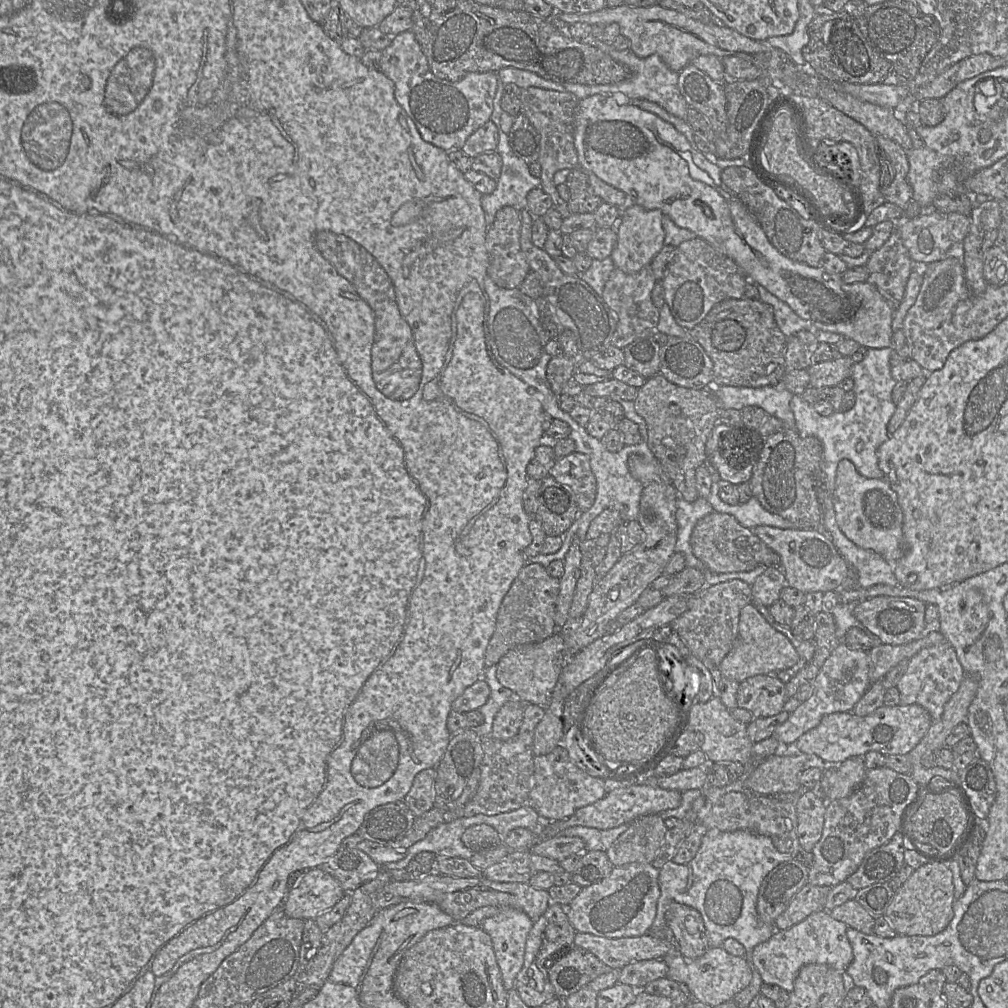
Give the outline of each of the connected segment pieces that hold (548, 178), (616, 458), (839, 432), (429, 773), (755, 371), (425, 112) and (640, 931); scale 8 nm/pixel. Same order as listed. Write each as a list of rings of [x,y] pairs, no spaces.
[[[528,87],[520,95],[521,112],[531,121],[540,135],[540,154],[538,162],[541,165],[542,190],[552,199],[555,208],[563,219],[572,215],[565,202],[557,191],[553,181],[554,174],[561,169],[580,168],[578,154],[574,144],[575,118],[579,99],[569,92],[558,92],[537,87]]]
[[[550,395],[550,403],[546,402],[546,408],[543,407],[549,419],[558,419],[566,422],[570,429],[570,436],[575,443],[575,451],[583,453],[589,457],[590,466],[596,479],[597,489],[596,497],[593,505],[584,512],[579,512],[577,519],[563,536],[562,547],[552,554],[538,554],[534,557],[526,559],[526,563],[539,563],[547,567],[550,562],[554,560],[564,560],[566,553],[572,545],[581,545],[587,541],[586,534],[590,523],[604,510],[613,509],[620,513],[623,521],[637,520],[639,513],[639,502],[643,491],[643,484],[635,479],[629,472],[627,460],[632,454],[638,454],[645,458],[645,460],[654,460],[655,456],[649,449],[646,442],[641,442],[636,445],[625,445],[619,452],[608,451],[602,442],[589,435],[586,429],[580,426],[569,413],[564,412],[558,406],[558,397]]]
[[[892,347],[870,348],[860,362],[854,363],[850,378],[854,382],[852,391],[855,404],[846,412],[835,411],[830,416],[821,416],[800,395],[794,395],[791,399],[791,410],[799,434],[802,437],[815,437],[823,446],[822,470],[829,489],[833,491],[837,466],[842,459],[850,460],[859,474],[866,478],[883,479],[883,472],[878,466],[877,451],[889,437],[887,425],[896,408],[891,398],[893,387],[897,383],[891,376],[891,354]]]
[[[434,768],[424,769],[415,776],[412,786],[404,798],[404,802],[415,817],[435,807],[435,778]]]
[[[728,299],[716,304],[706,317],[688,331],[688,336],[699,343],[713,362],[713,386],[758,388],[781,383],[787,373],[785,352],[788,338],[775,321],[773,307],[762,300]]]
[[[412,30],[394,36],[381,55],[380,72],[394,82],[396,101],[413,120],[424,141],[446,152],[461,150],[468,137],[490,120],[499,82],[496,72],[470,73],[457,82],[436,77]]]
[[[630,863],[613,867],[611,873],[600,882],[581,889],[566,907],[568,919],[576,932],[589,933],[606,938],[637,937],[648,933],[656,915],[660,896],[659,870],[651,863]]]

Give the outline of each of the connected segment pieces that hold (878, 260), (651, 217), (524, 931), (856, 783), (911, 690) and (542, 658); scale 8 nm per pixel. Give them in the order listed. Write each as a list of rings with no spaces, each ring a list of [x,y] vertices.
[[[896,223],[895,230],[892,232],[889,239],[880,249],[870,254],[870,258],[865,267],[869,273],[867,282],[877,288],[879,293],[895,311],[903,299],[908,279],[911,272],[914,270],[914,262],[903,244],[899,228],[896,228]]]
[[[629,203],[621,209],[621,216],[615,226],[617,242],[611,254],[616,268],[626,273],[636,273],[651,265],[654,257],[664,246],[662,217],[661,210],[649,210],[634,203]]]
[[[501,908],[481,925],[491,938],[503,986],[507,991],[515,987],[516,976],[523,966],[526,940],[533,922],[519,909]]]
[[[851,757],[837,766],[828,779],[825,801],[851,795],[864,781],[867,769],[863,757]]]
[[[947,642],[924,648],[913,656],[899,682],[900,705],[918,704],[924,707],[934,721],[940,719],[944,706],[959,689],[965,671],[959,662],[954,648]]]
[[[556,632],[541,642],[516,646],[499,660],[496,667],[496,676],[502,686],[513,691],[523,703],[535,704],[545,710],[564,667],[563,636]]]

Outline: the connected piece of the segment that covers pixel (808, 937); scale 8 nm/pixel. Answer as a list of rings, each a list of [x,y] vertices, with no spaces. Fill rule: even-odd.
[[[826,910],[814,912],[788,929],[775,931],[767,941],[755,946],[751,960],[764,983],[777,985],[790,993],[794,989],[799,970],[804,965],[825,964],[846,971],[854,959],[847,928],[844,922],[835,920]]]

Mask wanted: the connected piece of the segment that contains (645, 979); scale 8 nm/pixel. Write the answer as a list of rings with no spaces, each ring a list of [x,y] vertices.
[[[649,959],[630,963],[619,970],[618,982],[637,990],[650,982],[667,976],[668,967],[664,959]]]

